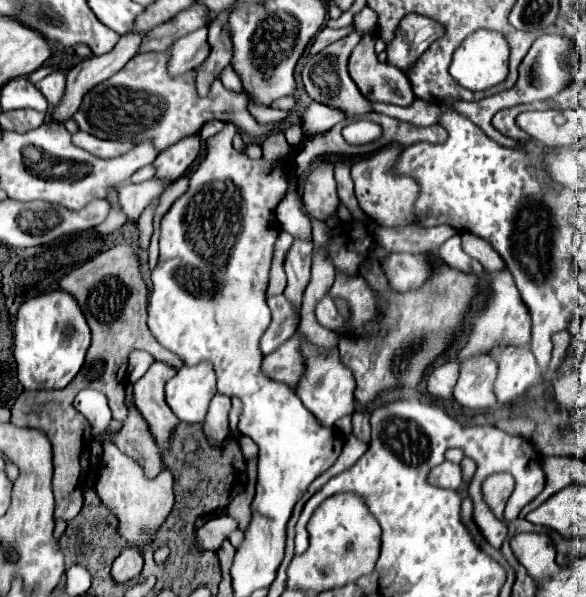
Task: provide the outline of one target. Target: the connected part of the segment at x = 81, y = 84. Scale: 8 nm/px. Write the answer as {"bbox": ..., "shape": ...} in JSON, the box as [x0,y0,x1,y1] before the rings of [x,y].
{"bbox":[51,34,143,124],"shape":[[[129,34],[129,36],[121,36],[121,40],[117,42],[117,46],[115,46],[111,52],[101,54],[101,56],[91,56],[91,58],[83,60],[81,64],[77,64],[75,68],[71,68],[71,70],[69,70],[69,74],[67,74],[65,94],[63,94],[61,102],[59,102],[57,106],[53,106],[53,112],[51,112],[53,120],[63,124],[63,122],[67,122],[69,118],[73,118],[73,114],[77,112],[77,108],[79,108],[79,106],[81,106],[81,102],[83,102],[83,96],[85,96],[91,88],[95,88],[97,84],[101,84],[103,80],[107,80],[107,78],[111,78],[115,72],[119,72],[119,70],[127,64],[127,60],[131,60],[131,58],[135,56],[135,52],[137,52],[137,48],[139,48],[139,44],[141,44],[141,38],[143,38],[143,34]]]}

